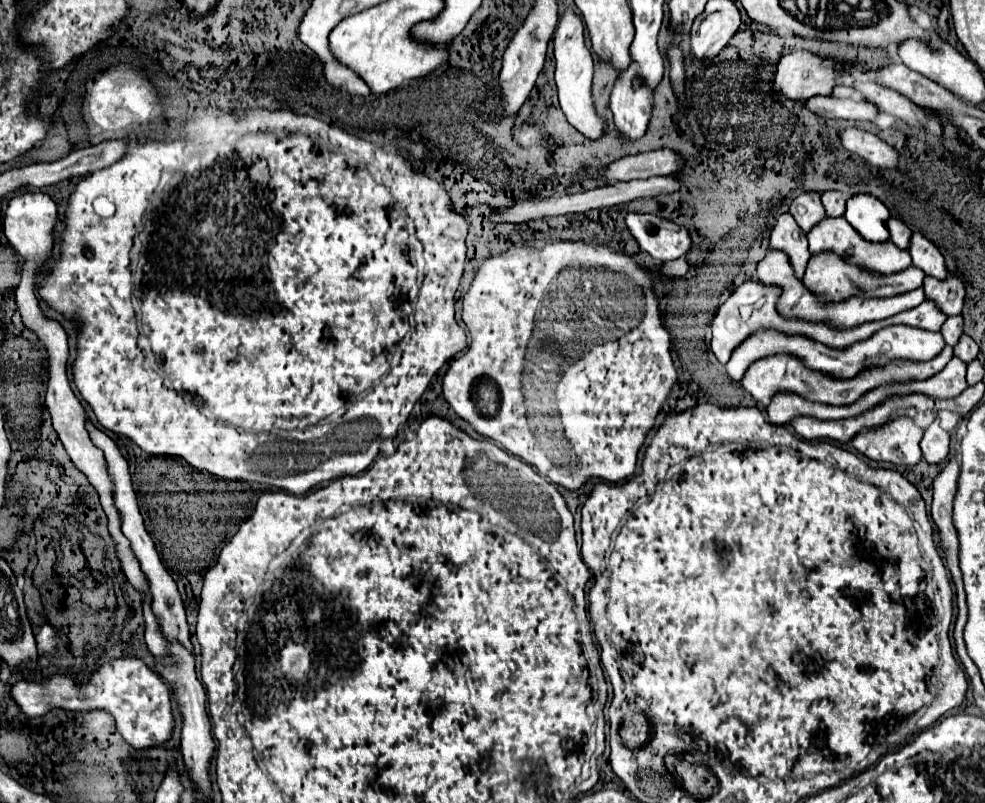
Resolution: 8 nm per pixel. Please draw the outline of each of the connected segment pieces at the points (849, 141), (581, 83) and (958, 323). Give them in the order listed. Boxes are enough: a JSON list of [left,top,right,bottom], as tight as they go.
[[842,128,900,170],[554,10,604,138],[940,314,964,346]]

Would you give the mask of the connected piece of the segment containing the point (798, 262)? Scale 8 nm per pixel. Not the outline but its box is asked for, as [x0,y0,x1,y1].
[770,212,810,278]

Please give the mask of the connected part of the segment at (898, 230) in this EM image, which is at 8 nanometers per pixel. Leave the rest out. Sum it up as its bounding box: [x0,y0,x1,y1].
[888,218,910,248]

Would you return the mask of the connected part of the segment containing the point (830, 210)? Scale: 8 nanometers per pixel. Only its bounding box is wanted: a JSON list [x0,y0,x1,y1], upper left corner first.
[822,190,844,216]

